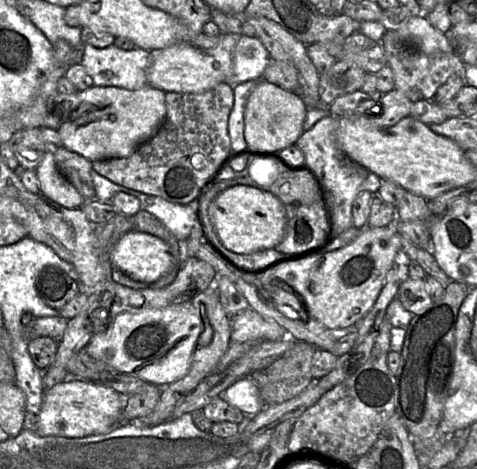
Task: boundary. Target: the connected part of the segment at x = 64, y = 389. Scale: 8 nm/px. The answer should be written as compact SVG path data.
M80 379L65 380L44 391L36 432L42 436L69 438L106 434L120 424L125 398L101 383Z

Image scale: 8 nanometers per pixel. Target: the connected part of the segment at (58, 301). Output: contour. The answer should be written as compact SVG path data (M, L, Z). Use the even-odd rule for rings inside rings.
M46 266L39 274L36 288L41 299L56 310L60 310L81 291L79 281L73 280L56 266Z

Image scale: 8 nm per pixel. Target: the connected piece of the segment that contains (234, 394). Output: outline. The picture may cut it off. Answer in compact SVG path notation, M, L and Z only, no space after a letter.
M251 377L238 379L219 397L239 408L248 417L258 414L264 408L260 388Z

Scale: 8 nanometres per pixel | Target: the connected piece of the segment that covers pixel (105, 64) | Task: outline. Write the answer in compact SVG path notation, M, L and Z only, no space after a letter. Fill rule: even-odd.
M83 43L80 64L91 76L94 86L115 86L137 90L146 85L151 62L150 51L135 47L124 50L115 45L96 48Z

